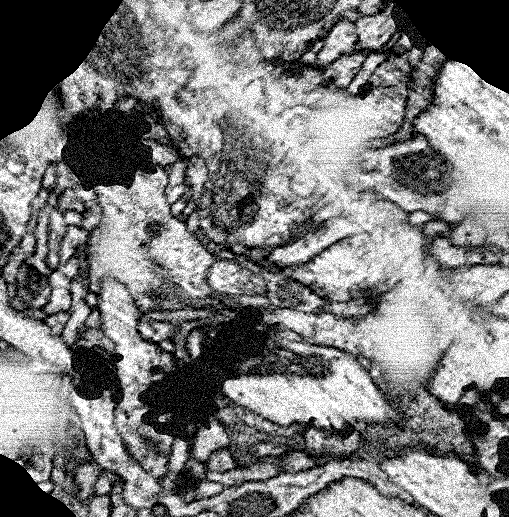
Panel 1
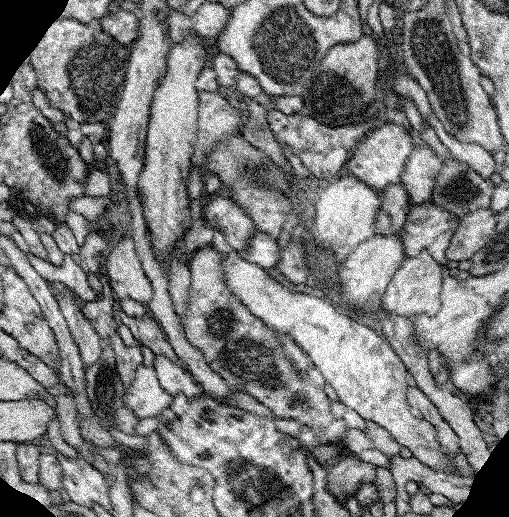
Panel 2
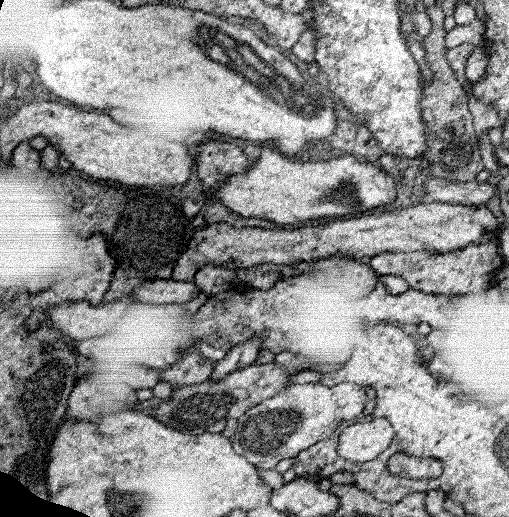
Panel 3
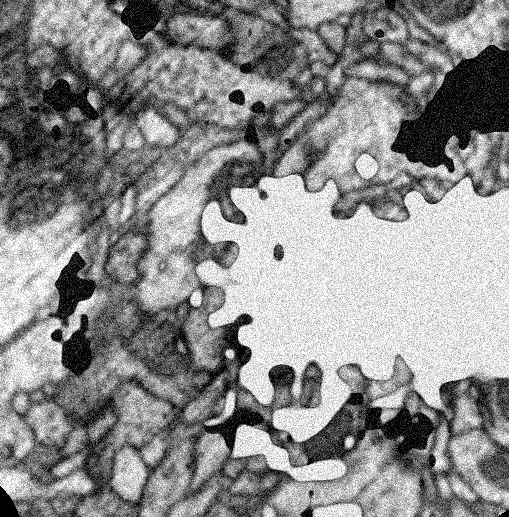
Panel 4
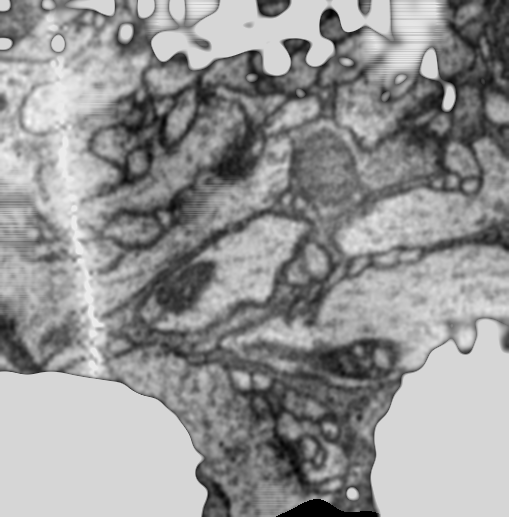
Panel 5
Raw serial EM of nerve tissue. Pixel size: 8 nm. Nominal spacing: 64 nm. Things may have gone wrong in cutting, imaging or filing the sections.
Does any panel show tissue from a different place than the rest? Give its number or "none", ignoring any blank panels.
2

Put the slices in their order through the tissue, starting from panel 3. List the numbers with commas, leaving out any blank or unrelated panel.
3, 5, 4, 1

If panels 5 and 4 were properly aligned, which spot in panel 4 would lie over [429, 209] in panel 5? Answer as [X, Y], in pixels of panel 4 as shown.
[47, 359]

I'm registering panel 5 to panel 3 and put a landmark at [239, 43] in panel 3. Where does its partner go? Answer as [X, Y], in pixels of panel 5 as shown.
[338, 375]

